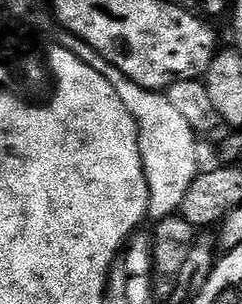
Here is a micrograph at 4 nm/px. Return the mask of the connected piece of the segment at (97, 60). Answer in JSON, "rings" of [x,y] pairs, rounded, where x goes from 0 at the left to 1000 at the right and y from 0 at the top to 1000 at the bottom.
{"rings":[[[260,112],[248,148],[273,168],[293,168],[331,201],[380,214],[397,240],[426,247],[455,270],[463,293],[512,332],[512,345],[545,372],[545,385],[570,414],[570,461],[579,464],[579,516],[595,530],[595,569],[612,595],[612,635],[620,638],[620,688],[612,697],[624,724],[690,720],[731,697],[736,678],[760,661],[760,635],[777,635],[777,609],[818,579],[826,539],[818,539],[818,470],[810,434],[785,421],[777,398],[760,398],[756,378],[727,362],[727,345],[682,309],[616,299],[562,266],[512,253],[479,214],[430,201],[397,161],[380,161],[331,122]]]}

